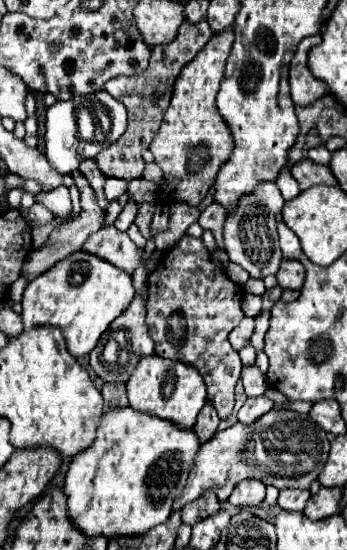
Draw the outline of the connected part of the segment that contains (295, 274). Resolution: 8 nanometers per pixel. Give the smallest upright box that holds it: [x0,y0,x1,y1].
[276,260,305,290]

